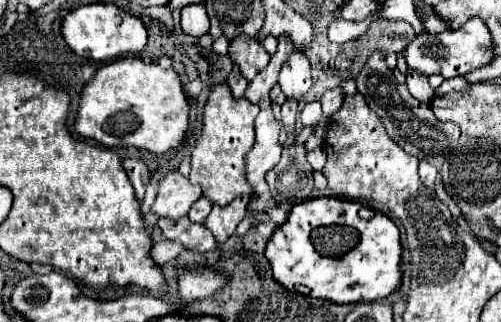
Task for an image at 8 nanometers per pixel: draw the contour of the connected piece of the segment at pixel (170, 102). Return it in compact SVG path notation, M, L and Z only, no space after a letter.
M123 57L97 69L93 81L85 85L81 95L81 107L75 119L75 129L81 137L95 139L105 147L139 147L155 155L177 149L189 129L189 99L185 95L183 83L175 69L163 69L157 63L143 63L139 57Z

